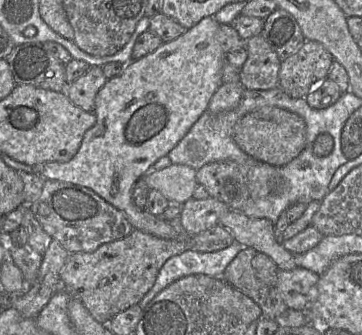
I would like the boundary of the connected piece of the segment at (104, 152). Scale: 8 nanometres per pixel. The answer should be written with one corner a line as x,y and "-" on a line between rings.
205,17
201,19
196,25
187,29
182,35
178,38
169,41
163,42
155,51
139,58
130,60
124,70
117,76
107,79
104,86
99,90
95,99
95,108
94,114
96,116
95,125
90,128
84,134
80,148
76,155
67,162
48,162
35,167
34,171
41,175
46,180
56,180
63,181
68,183
73,183
76,185
87,187
93,190
100,197
105,199
107,202
112,204
114,207
119,209
125,214
129,222
131,223
133,229
143,231
145,233
151,234
153,236
163,238
163,239
175,239
180,241
188,241
192,235
190,235
182,226
180,217
177,216
172,220
165,220
159,216
155,216
148,212
146,209
138,208
132,201
132,191
133,186
136,181
145,177
148,169
152,166
157,160
163,156
167,156
168,153
177,145
177,143
188,133
190,128
194,123
200,118
200,116
207,111
210,99
218,87
223,83
223,68
226,63
226,53
224,53
222,47
220,46
217,40
217,32
219,29
218,21
212,17

